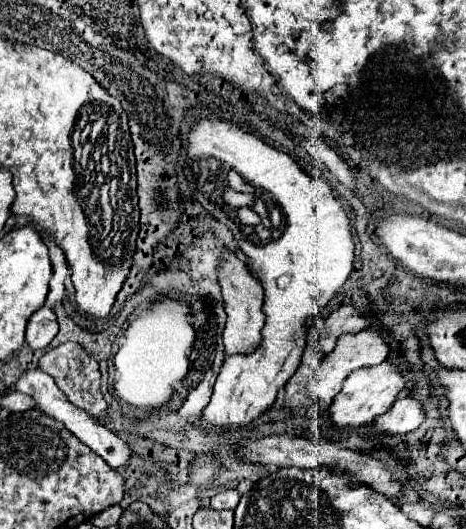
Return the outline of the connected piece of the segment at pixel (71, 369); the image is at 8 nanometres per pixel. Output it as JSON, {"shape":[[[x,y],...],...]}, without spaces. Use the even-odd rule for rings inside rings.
{"shape":[[[63,343],[55,349],[49,349],[39,359],[39,367],[41,367],[41,371],[49,373],[55,379],[55,383],[61,387],[61,391],[67,395],[67,399],[73,405],[77,405],[85,411],[91,411],[91,415],[95,415],[95,419],[101,419],[101,423],[105,423],[103,415],[105,415],[107,403],[103,401],[101,391],[99,391],[99,381],[101,381],[99,363],[79,343]]]}

